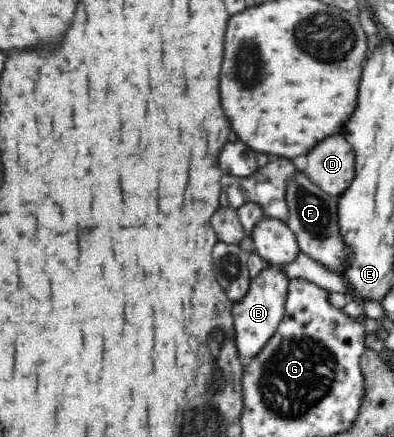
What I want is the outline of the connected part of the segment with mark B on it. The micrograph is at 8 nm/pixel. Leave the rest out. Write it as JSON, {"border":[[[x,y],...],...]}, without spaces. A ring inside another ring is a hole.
{"border":[[[267,264],[265,269],[252,278],[246,296],[232,307],[234,319],[235,343],[238,355],[255,357],[278,329],[285,315],[286,297],[290,277],[282,270],[284,264]]]}

